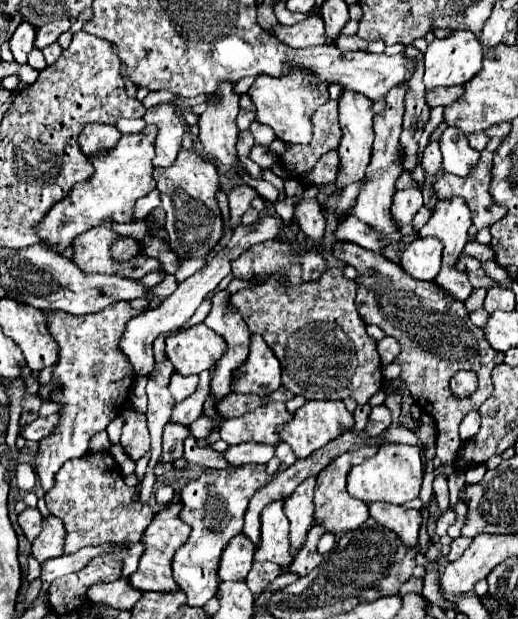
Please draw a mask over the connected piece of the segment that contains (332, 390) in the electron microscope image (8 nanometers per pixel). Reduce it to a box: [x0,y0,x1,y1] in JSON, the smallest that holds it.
[230,269,382,405]

